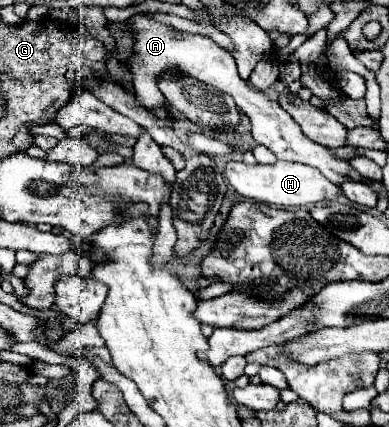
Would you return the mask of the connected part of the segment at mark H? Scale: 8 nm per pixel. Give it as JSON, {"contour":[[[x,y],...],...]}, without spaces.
{"contour":[[[232,160],[226,164],[226,178],[228,178],[228,184],[238,194],[260,200],[264,204],[274,204],[274,206],[284,206],[284,208],[312,206],[318,202],[336,200],[342,194],[340,186],[326,180],[316,168],[310,168],[306,164],[296,164],[296,162],[284,162],[284,160],[278,160],[272,166],[264,166],[264,164],[248,166],[244,162]]]}

